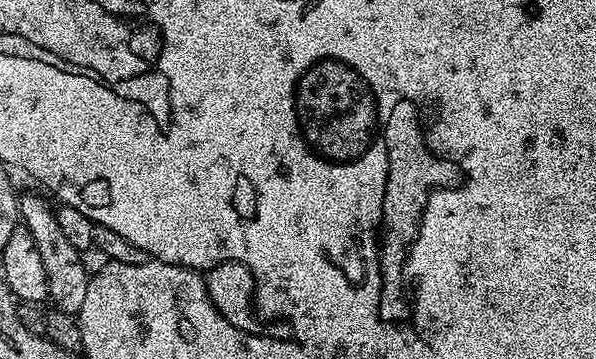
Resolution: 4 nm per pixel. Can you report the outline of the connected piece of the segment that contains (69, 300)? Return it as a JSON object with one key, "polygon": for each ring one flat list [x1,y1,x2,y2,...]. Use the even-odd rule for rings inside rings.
{"polygon":[[23,194,18,201,18,213,21,222,32,233,32,241,36,241,40,257,44,257,44,273,48,273,48,299,49,302,54,302,51,303,53,310,77,316,80,305,84,305,84,296,88,293,91,272,86,271,82,264,83,252,78,251,76,245,72,245,72,241,68,241,68,236,60,229,57,210,51,207,50,211,51,200,45,194,42,195]]}

